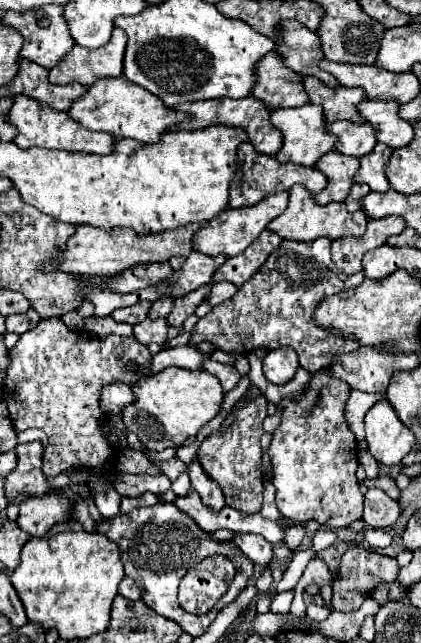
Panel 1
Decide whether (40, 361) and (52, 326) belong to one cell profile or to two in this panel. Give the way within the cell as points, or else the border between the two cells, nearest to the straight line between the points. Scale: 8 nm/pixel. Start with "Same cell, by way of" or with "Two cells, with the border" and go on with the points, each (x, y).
Same cell, by way of (39, 354)

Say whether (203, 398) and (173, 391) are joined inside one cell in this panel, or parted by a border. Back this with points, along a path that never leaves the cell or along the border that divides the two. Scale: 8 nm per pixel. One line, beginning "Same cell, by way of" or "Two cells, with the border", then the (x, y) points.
Same cell, by way of (186, 398)

